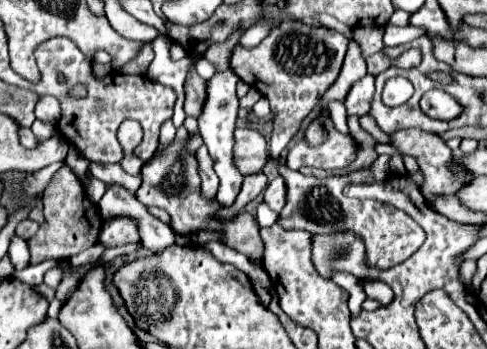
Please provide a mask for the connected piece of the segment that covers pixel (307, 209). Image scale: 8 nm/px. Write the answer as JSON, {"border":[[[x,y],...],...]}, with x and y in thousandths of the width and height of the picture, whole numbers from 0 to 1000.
{"border":[[[791,441],[766,464],[762,487],[737,487],[713,504],[680,504],[659,516],[647,504],[602,493],[589,476],[573,476],[573,499],[585,510],[589,527],[589,585],[573,613],[573,636],[589,659],[630,659],[639,670],[684,670],[721,659],[749,699],[754,762],[778,774],[799,774],[832,751],[873,693],[873,665],[864,659],[864,648],[828,602],[778,573],[729,573],[704,562],[704,533],[713,521],[786,516],[799,499],[799,447]]]}

